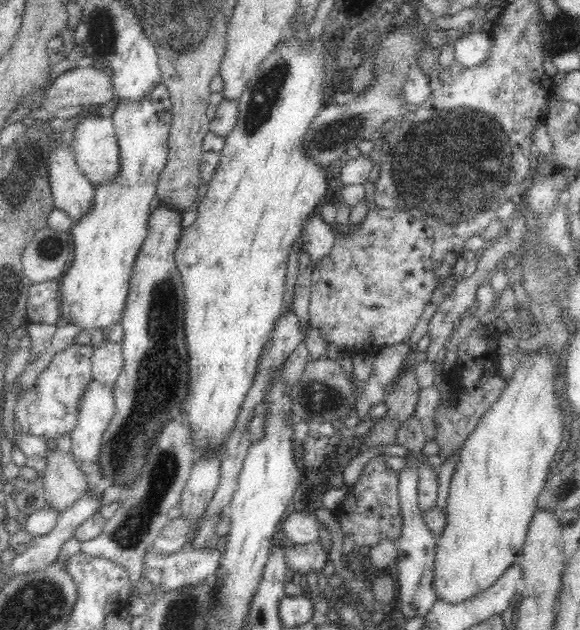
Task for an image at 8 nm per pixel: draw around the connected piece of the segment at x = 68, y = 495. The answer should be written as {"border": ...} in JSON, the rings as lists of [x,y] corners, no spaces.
{"border":[[[53,445],[45,456],[46,470],[42,472],[46,503],[59,513],[82,498],[87,490],[86,477],[80,461],[74,455],[62,453]]]}

